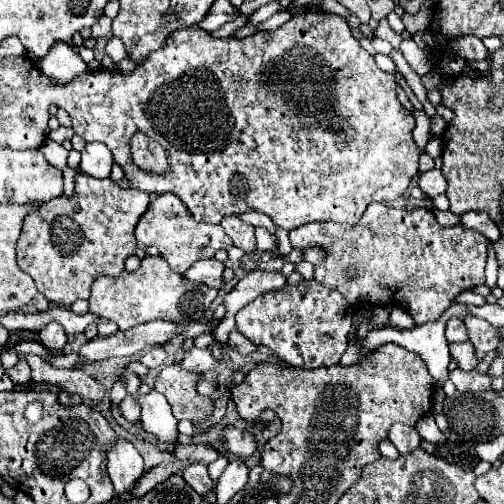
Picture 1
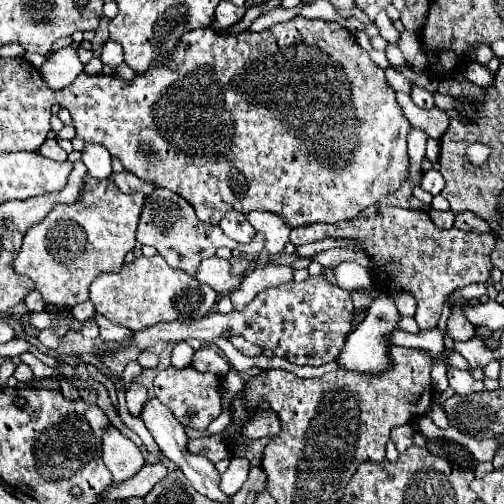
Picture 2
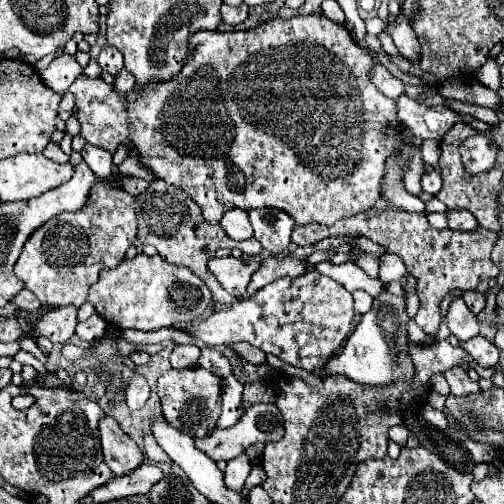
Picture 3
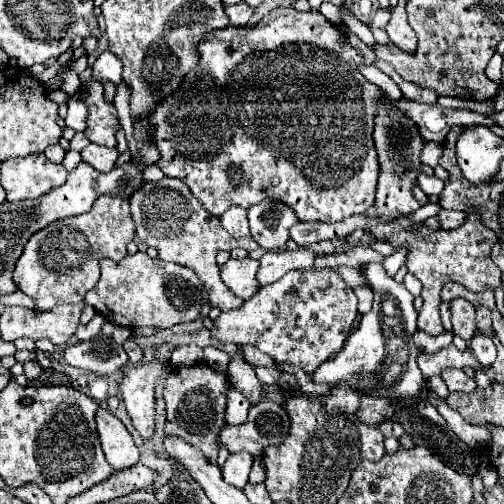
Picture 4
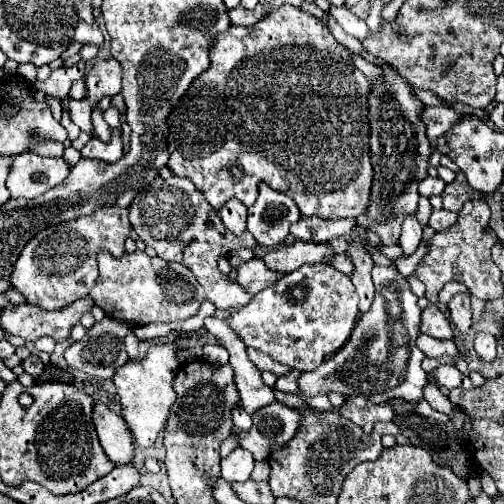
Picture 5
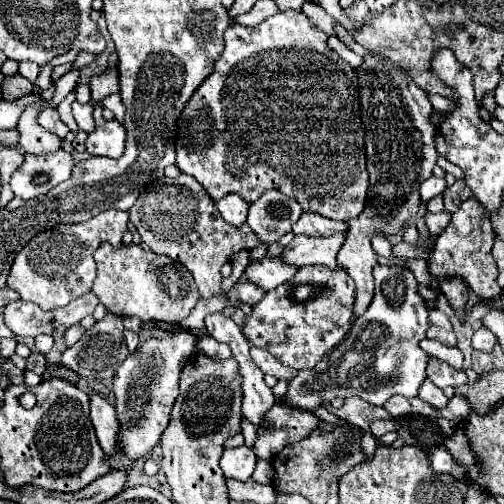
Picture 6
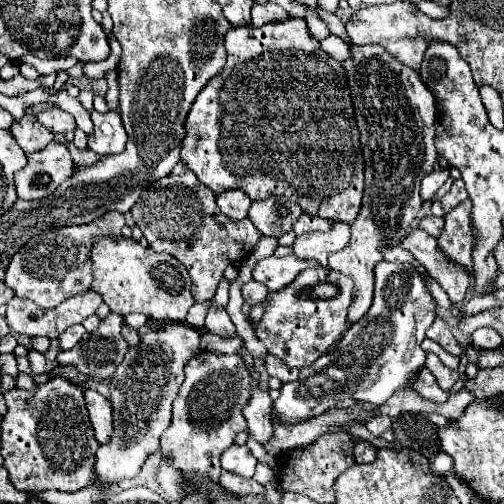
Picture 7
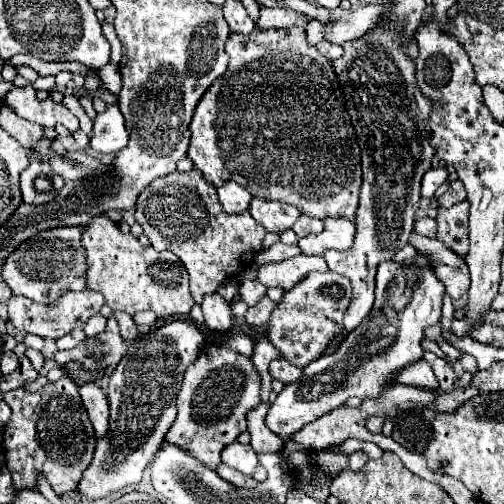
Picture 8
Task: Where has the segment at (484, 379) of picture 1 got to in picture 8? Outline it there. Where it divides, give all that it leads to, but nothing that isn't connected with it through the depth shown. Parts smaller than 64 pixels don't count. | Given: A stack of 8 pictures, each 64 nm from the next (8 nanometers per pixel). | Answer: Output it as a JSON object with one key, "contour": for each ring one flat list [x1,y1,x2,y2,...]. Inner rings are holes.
{"contour":[[424,352,424,360,432,366,436,378,440,382,440,388,444,392,450,392,454,388,454,382,456,382,456,374,454,374,452,366,448,362,444,362,442,358,438,358,436,354,432,354,432,352]]}

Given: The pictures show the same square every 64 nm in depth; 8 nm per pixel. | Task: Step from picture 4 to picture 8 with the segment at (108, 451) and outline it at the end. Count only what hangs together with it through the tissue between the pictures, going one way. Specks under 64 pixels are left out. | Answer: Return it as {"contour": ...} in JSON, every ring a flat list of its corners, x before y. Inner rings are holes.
{"contour":[[96,384,80,386,80,394,82,394,84,406,88,410,88,416,90,416,90,422,94,426,96,436,98,438,106,436,106,432,108,432,108,414,110,414,106,394]]}

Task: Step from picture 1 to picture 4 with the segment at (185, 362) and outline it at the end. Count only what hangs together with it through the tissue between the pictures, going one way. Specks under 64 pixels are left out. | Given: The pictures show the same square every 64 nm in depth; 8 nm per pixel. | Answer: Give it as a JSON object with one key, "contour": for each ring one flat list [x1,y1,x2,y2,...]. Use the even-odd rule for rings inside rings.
{"contour":[[206,346,204,348,204,360,202,360,204,364,208,364,212,370,220,370,220,372,224,372,224,370,228,370,228,364,230,364,230,356,226,354,226,352,222,352,220,348,216,348,216,346]]}

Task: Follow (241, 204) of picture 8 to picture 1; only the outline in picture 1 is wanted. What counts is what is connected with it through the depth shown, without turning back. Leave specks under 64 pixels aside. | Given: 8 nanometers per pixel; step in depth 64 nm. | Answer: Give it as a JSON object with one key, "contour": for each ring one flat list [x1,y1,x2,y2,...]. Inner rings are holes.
{"contour":[[226,216,222,220,222,226,226,234,232,238,234,246,244,250,244,254,256,252,256,238,254,238,254,228,246,222,242,222,238,216]]}

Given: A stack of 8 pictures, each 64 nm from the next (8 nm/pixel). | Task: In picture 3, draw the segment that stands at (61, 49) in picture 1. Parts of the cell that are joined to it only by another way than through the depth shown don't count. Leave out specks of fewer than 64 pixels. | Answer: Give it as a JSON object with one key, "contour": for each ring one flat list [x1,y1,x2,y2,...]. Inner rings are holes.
{"contour":[[60,54,50,62,48,68,40,72,40,78,48,88,52,88,58,94,64,94,80,74,82,66,76,62,76,56]]}

